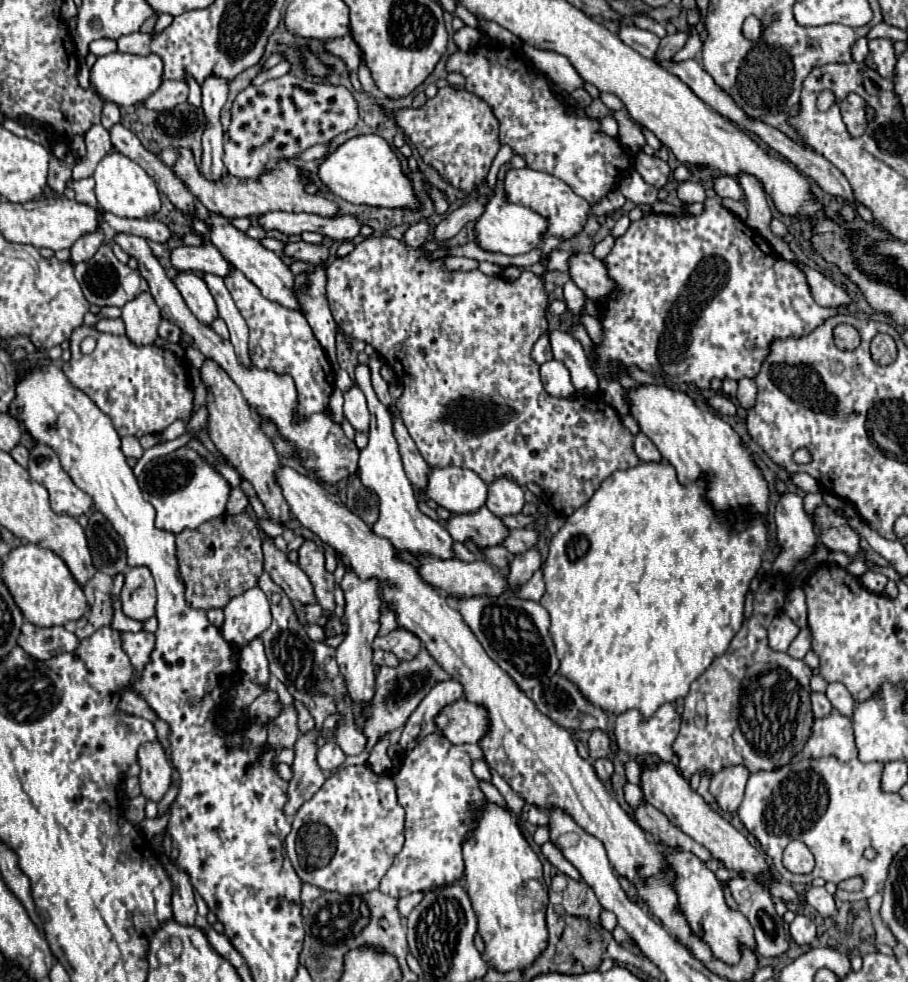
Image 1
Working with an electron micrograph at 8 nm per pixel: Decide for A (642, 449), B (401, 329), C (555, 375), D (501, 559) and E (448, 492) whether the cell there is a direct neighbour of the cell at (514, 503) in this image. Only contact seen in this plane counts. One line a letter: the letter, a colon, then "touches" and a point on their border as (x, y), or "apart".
A: apart
B: touches (511, 480)
C: apart
D: apart
E: touches (486, 494)

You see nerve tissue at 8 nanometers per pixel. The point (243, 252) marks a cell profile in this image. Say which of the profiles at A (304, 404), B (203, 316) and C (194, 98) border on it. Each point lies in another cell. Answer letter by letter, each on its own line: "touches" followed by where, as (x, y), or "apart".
A: touches (262, 294)
B: apart
C: apart

